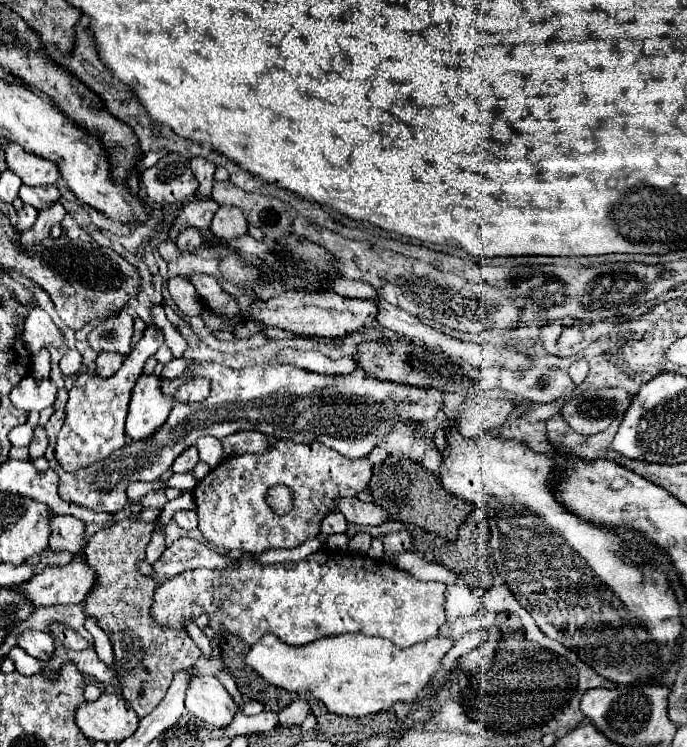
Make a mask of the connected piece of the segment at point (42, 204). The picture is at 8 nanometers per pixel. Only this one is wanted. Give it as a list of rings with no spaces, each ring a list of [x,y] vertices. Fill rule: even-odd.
[[[21,186],[19,190],[19,198],[23,200],[23,204],[29,204],[37,210],[45,210],[49,208],[51,204],[55,204],[59,200],[59,190],[55,186],[39,186],[39,188],[33,188],[33,186]]]

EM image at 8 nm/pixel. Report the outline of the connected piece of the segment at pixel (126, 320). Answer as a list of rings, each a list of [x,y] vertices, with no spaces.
[[[123,310],[107,320],[103,320],[89,336],[89,346],[97,352],[121,352],[127,356],[131,352],[131,336],[133,336],[133,318]]]

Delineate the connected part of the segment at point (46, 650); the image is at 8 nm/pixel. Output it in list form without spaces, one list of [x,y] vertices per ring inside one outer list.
[[[27,628],[27,630],[23,630],[23,632],[19,634],[17,644],[19,644],[29,656],[33,656],[33,658],[37,658],[37,660],[47,660],[47,658],[51,658],[51,654],[53,654],[53,650],[55,650],[51,634],[39,632],[39,630],[31,630],[31,628]]]

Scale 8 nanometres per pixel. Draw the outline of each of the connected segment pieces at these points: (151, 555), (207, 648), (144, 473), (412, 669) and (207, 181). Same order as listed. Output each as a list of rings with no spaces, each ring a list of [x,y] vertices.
[[[159,520],[155,524],[155,530],[151,534],[151,542],[147,546],[147,562],[153,564],[155,560],[159,560],[159,556],[163,554],[165,550],[165,528],[159,526]]]
[[[187,622],[187,628],[185,628],[185,630],[187,630],[187,634],[193,638],[193,642],[201,648],[203,656],[211,660],[211,654],[213,654],[213,650],[211,650],[211,642],[209,642],[209,638],[203,634],[203,630],[199,630],[199,628],[195,626],[195,622]]]
[[[199,364],[183,372],[175,380],[161,378],[161,384],[181,384],[193,376],[203,376],[211,380],[211,394],[197,404],[177,402],[171,410],[167,422],[147,440],[125,444],[115,450],[109,458],[95,462],[77,472],[65,472],[55,462],[55,438],[59,426],[65,420],[63,410],[55,410],[51,420],[45,424],[47,432],[47,452],[51,468],[59,474],[59,496],[77,506],[89,506],[93,512],[119,512],[127,504],[125,488],[135,482],[155,482],[165,470],[171,468],[175,458],[193,446],[201,436],[223,438],[239,430],[259,430],[269,438],[285,438],[297,444],[321,442],[327,448],[337,450],[347,458],[367,456],[383,438],[393,424],[415,422],[427,424],[435,418],[443,394],[439,390],[421,390],[407,384],[383,382],[365,376],[363,370],[355,370],[347,376],[325,376],[295,366],[273,366],[259,364],[243,370],[231,370],[221,364]]]
[[[445,624],[435,638],[419,642],[419,644],[413,644],[409,648],[397,648],[385,638],[369,638],[365,634],[327,636],[327,638],[319,638],[319,640],[315,640],[311,644],[305,644],[305,646],[289,646],[285,642],[279,642],[273,634],[265,634],[261,638],[261,642],[253,644],[251,650],[247,652],[245,664],[249,668],[253,668],[269,684],[273,684],[277,688],[285,688],[287,692],[297,692],[300,695],[289,706],[278,713],[280,725],[291,727],[301,725],[310,713],[310,706],[303,697],[303,692],[309,692],[317,700],[321,700],[327,706],[329,712],[341,714],[341,716],[355,716],[355,718],[357,716],[377,714],[381,710],[387,710],[395,702],[409,702],[409,700],[417,698],[417,694],[427,686],[431,676],[441,668],[441,658],[445,656],[445,652],[449,648],[453,648],[455,644],[463,650],[463,654],[459,658],[466,652],[466,660],[467,658],[475,661],[480,660],[478,664],[481,670],[489,668],[489,664],[487,664],[487,642],[485,640],[469,640],[469,638],[463,638],[463,636],[461,638],[459,636],[451,636],[451,630],[447,630]]]
[[[193,158],[191,160],[191,170],[197,176],[199,188],[195,192],[195,196],[201,196],[203,200],[211,198],[211,184],[213,184],[213,172],[215,172],[215,164],[207,162],[205,158]]]

